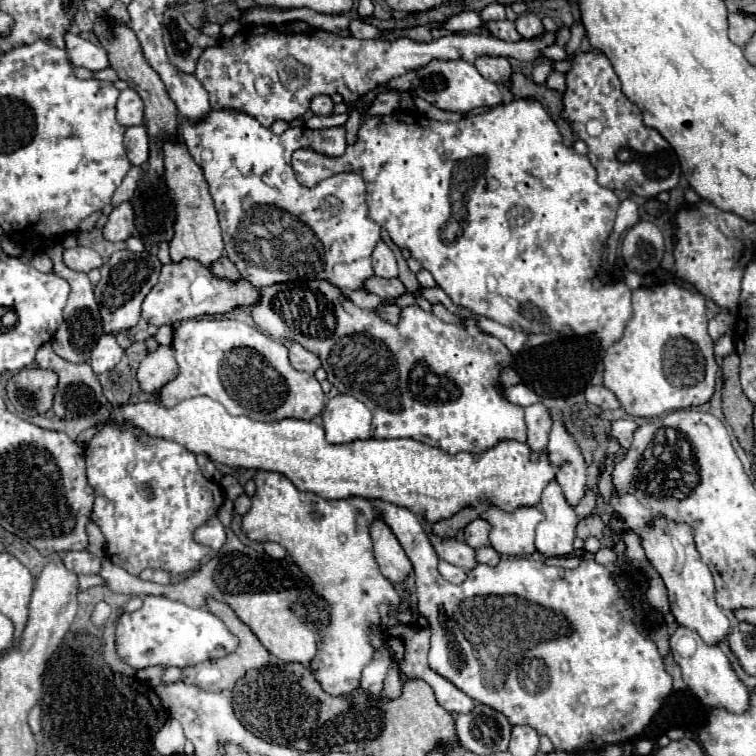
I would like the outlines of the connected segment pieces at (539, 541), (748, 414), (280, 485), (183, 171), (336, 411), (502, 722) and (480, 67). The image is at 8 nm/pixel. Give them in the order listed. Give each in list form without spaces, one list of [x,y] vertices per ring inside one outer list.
[[[551,481],[541,497],[541,511],[545,513],[545,521],[537,525],[535,549],[545,557],[563,557],[573,551],[575,527],[579,517],[573,507],[565,503],[561,495],[561,487]]]
[[[731,353],[723,359],[723,413],[727,423],[733,427],[735,437],[739,439],[745,451],[751,451],[753,441],[753,409],[755,405],[745,397],[739,383],[739,357]]]
[[[257,471],[253,479],[257,491],[251,497],[253,505],[249,513],[243,515],[243,533],[251,541],[275,541],[283,545],[297,567],[309,577],[311,591],[327,603],[329,623],[319,627],[321,641],[309,667],[325,693],[335,697],[353,693],[359,689],[363,667],[375,655],[369,629],[381,623],[379,605],[389,603],[397,607],[401,603],[397,589],[383,577],[373,557],[369,527],[379,517],[379,511],[367,499],[325,501],[313,493],[299,491],[281,473]]]
[[[163,139],[163,155],[165,155],[165,183],[169,189],[169,197],[175,203],[175,223],[173,223],[173,239],[171,239],[171,259],[181,261],[185,257],[197,259],[211,267],[223,255],[223,239],[219,219],[213,207],[213,199],[207,189],[207,181],[203,177],[203,169],[195,163],[189,149],[181,139]]]
[[[335,395],[323,411],[323,427],[329,443],[351,443],[353,439],[369,439],[371,437],[371,411],[351,395]]]
[[[477,705],[465,715],[461,713],[455,725],[461,747],[477,755],[505,751],[511,739],[511,723],[505,715],[487,705]]]
[[[481,57],[475,61],[475,67],[485,79],[489,79],[497,85],[501,85],[501,83],[509,85],[511,65],[509,65],[507,57]]]

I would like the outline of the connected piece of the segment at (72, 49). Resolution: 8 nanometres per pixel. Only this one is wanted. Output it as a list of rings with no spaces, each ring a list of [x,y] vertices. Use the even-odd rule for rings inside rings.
[[[67,33],[65,41],[67,41],[67,55],[73,61],[73,65],[85,67],[89,71],[99,71],[99,69],[109,67],[107,51],[103,47],[97,47],[75,33]]]

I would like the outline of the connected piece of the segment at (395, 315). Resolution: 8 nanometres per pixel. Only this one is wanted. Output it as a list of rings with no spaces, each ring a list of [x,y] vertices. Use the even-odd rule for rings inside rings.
[[[379,303],[375,309],[373,309],[381,319],[389,321],[391,325],[397,325],[401,317],[401,308],[393,303]]]

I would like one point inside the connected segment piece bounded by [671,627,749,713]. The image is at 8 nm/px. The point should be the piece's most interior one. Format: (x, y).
(708, 672)

